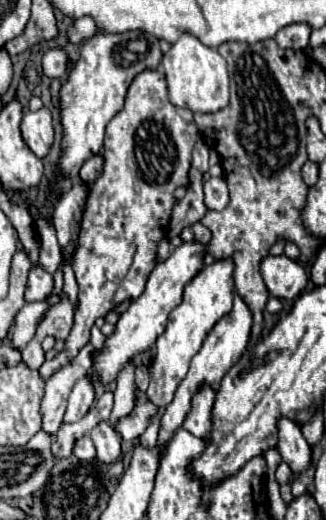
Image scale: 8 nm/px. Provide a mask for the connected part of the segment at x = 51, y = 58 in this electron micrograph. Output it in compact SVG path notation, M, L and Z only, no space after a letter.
M48 49L42 59L42 69L46 77L64 79L68 73L68 53L64 49Z

